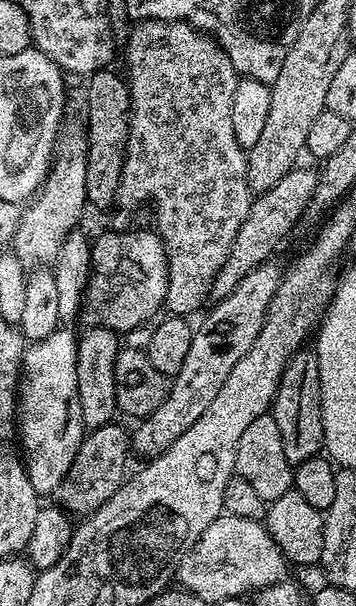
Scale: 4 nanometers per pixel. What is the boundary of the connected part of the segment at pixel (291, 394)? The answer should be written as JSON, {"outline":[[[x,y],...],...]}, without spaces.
{"outline":[[[301,348],[286,364],[270,413],[282,432],[282,452],[286,452],[288,462],[295,464],[302,460],[310,460],[324,450],[322,388],[315,349]]]}

